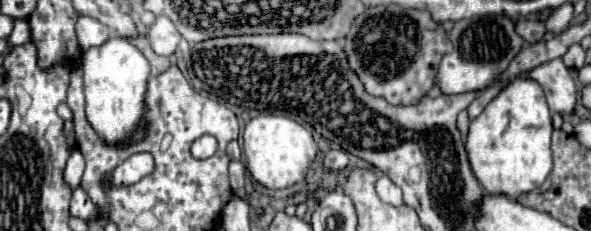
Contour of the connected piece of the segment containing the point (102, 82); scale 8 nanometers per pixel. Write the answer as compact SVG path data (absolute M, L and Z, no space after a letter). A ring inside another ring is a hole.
M110 37L104 45L92 47L84 53L84 91L86 91L86 117L98 135L110 143L144 139L144 93L150 77L146 57L124 37Z

